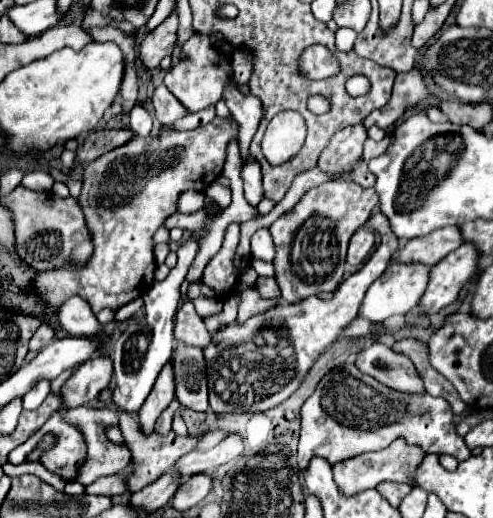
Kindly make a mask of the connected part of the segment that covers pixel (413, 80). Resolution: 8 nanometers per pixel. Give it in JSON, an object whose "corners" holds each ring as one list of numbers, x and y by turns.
{"corners":[[413,68,407,74,397,74,395,78,395,86,393,86,393,96,387,102,387,106,383,106,381,110,371,112,363,126,371,128,371,126,379,126,379,128,391,128,395,122,399,122,403,118,403,114,411,108,411,106,419,106,421,102,425,102,429,98,429,88,423,82,423,74,421,68]]}

